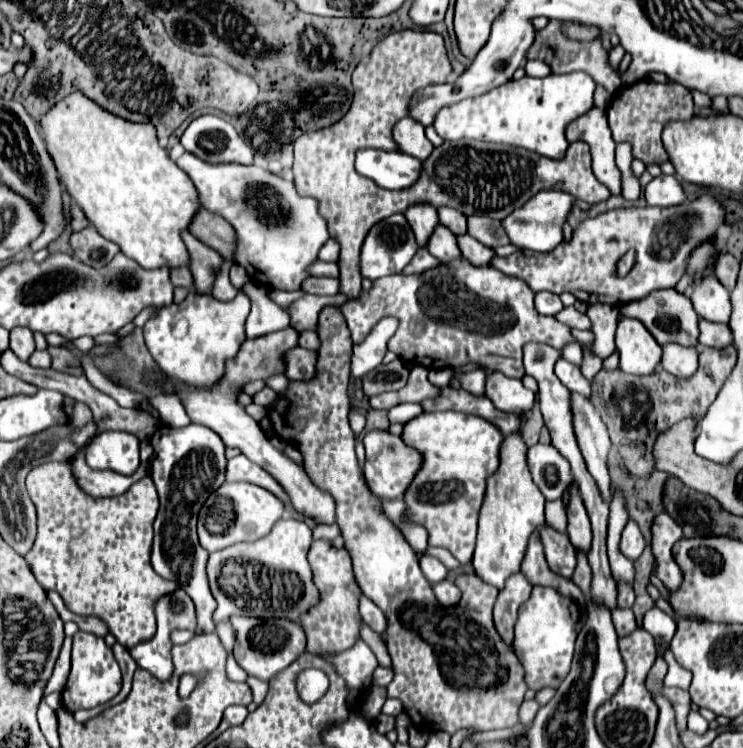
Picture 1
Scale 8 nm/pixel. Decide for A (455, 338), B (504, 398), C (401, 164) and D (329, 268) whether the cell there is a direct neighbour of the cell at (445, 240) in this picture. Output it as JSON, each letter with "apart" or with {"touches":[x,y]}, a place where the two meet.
{"A":{"touches":[450,261]},"B":"apart","C":"apart","D":"apart"}

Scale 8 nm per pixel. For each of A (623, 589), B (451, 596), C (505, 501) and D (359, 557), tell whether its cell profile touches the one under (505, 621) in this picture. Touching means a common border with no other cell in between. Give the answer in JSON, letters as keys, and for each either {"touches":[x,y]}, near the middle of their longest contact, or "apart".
{"A":"apart","B":"apart","C":{"touches":[507,579]},"D":{"touches":[494,624]}}

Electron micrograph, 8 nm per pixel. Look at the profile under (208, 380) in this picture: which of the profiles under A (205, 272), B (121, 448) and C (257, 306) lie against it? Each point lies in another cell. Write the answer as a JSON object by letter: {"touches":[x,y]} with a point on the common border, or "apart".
{"A":{"touches":[201,293]},"B":"apart","C":{"touches":[248,312]}}

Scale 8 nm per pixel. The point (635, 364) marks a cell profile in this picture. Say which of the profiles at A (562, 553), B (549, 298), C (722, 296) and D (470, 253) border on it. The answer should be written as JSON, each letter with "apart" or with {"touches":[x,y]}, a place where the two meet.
{"A":"apart","B":"apart","C":"apart","D":"apart"}

